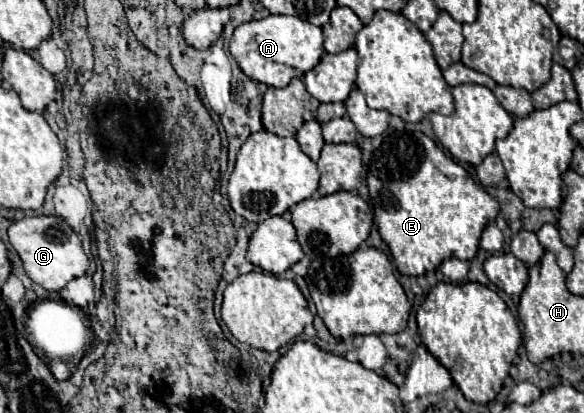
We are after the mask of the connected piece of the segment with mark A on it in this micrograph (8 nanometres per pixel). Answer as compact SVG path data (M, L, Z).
M267 16L263 20L251 20L235 28L231 38L231 56L237 60L239 68L255 82L263 82L267 86L283 88L291 82L291 78L303 78L321 56L323 50L323 32L319 26L305 22L297 16Z

